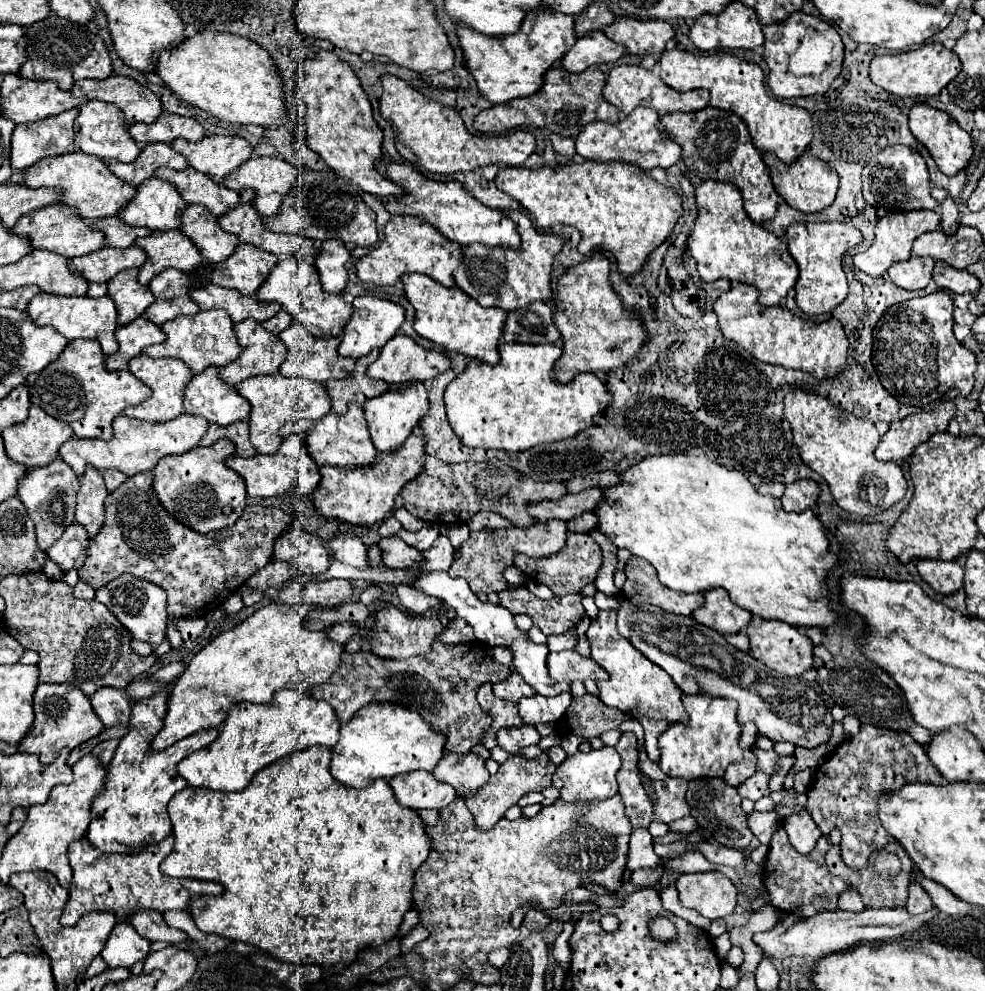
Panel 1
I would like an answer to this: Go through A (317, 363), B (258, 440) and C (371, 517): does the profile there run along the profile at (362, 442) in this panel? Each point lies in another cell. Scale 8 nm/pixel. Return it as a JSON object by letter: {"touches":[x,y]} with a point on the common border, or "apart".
{"A":"apart","B":{"touches":[320,417]},"C":{"touches":[352,467]}}

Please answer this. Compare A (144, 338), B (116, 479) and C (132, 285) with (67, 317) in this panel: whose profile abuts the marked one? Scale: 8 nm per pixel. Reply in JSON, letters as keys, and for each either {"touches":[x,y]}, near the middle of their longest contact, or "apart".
{"A":{"touches":[117,342]},"B":"apart","C":{"touches":[115,307]}}

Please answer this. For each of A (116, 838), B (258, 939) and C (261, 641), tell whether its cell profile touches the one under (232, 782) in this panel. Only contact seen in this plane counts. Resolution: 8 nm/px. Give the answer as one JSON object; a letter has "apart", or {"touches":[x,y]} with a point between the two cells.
{"A":{"touches":[192,753]},"B":{"touches":[259,770]},"C":{"touches":[251,702]}}

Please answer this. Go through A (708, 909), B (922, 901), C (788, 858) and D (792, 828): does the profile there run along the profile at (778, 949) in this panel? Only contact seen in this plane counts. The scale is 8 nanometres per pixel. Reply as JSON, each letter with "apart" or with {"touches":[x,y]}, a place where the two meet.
{"A":"apart","B":{"touches":[919,914]},"C":{"touches":[811,915]},"D":"apart"}

